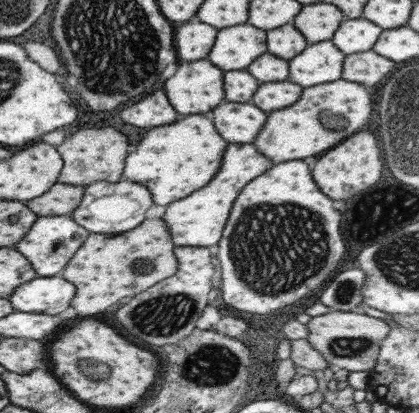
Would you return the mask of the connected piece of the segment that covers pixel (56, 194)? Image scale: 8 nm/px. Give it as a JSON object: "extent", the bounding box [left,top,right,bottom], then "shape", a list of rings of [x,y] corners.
{"extent":[24,184,85,217],"shape":[[[53,184],[47,194],[27,200],[24,204],[37,217],[71,216],[75,207],[80,204],[84,192],[85,189],[82,186]]]}

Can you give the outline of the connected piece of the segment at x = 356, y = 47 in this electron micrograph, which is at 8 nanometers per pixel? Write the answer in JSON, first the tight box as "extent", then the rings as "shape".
{"extent":[330,18,382,55],"shape":[[[364,18],[344,19],[330,41],[344,55],[365,52],[372,48],[382,28]]]}

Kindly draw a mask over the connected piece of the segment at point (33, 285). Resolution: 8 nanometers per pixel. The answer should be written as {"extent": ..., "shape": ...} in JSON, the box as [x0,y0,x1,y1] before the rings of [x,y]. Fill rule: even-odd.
{"extent":[7,275,75,316],"shape":[[[59,275],[43,278],[36,276],[14,288],[7,300],[14,311],[53,316],[69,307],[75,289],[73,284]]]}

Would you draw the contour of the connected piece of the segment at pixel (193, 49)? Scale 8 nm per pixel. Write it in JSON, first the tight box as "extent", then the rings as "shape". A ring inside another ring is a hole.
{"extent":[172,19,217,62],"shape":[[[195,19],[181,24],[172,38],[177,62],[206,58],[217,31],[216,28]]]}

